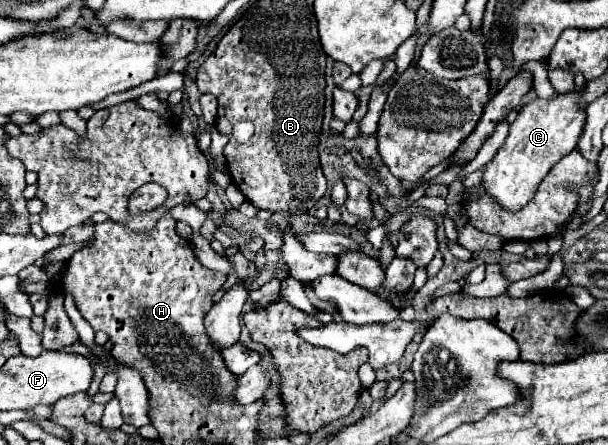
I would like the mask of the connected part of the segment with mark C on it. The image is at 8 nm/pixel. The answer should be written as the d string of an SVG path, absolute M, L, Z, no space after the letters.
M574 88L566 94L556 94L550 100L534 98L524 104L518 112L518 118L510 124L510 134L504 146L498 150L492 162L486 164L484 170L484 190L506 210L520 210L536 192L536 186L550 172L550 168L576 150L576 142L584 132L586 110L582 104L584 88Z

